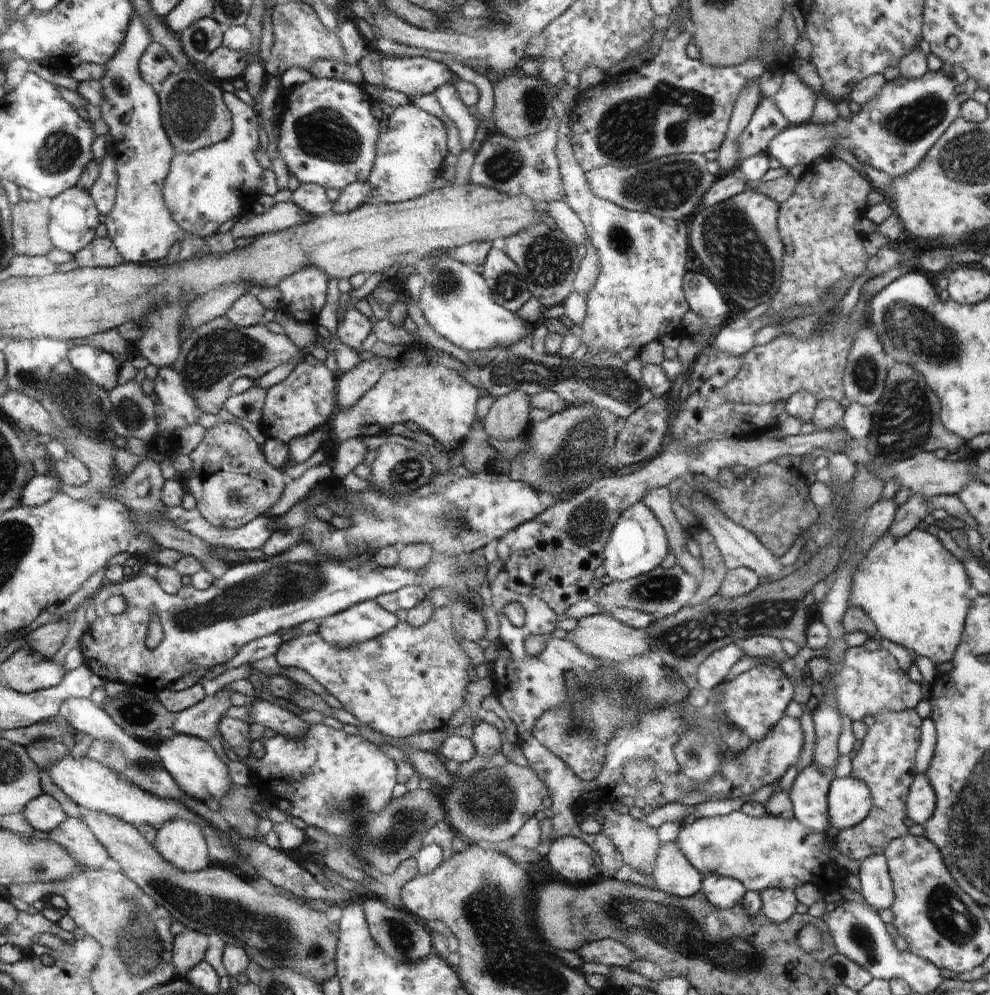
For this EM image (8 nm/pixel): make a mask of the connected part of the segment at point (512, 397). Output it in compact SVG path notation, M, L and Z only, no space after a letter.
M522 390L502 394L492 404L483 420L485 432L494 440L512 440L520 437L528 424L530 402Z

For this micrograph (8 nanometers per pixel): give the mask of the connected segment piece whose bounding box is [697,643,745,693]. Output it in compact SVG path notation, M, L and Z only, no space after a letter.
M731 643L710 654L697 671L698 684L703 693L711 692L715 687L727 680L731 668L737 664L745 653L738 643Z

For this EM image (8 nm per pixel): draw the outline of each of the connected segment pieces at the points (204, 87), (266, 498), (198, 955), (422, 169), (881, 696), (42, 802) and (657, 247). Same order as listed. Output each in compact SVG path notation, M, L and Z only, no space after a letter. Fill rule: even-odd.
M194 68L191 71L179 70L159 87L164 128L174 144L177 153L198 152L228 141L234 132L234 116L225 100L225 91L212 80L204 78Z
M220 422L208 428L204 442L194 450L189 457L193 462L192 470L184 478L188 491L196 498L197 508L218 528L232 528L248 524L254 518L266 515L268 510L278 502L287 483L290 482L285 470L271 466L264 457L260 446L252 439L242 426L234 422ZM238 454L244 454L246 465L241 468L238 463Z
M187 929L177 936L174 950L174 964L178 966L180 978L187 976L206 959L210 950L210 936L202 931Z
M411 102L398 106L389 116L383 116L376 142L376 163L369 176L370 197L366 204L400 203L429 193L436 178L441 177L449 154L445 124L414 106Z
M864 646L846 649L842 664L836 672L836 704L840 717L846 716L853 722L864 721L866 716L876 716L882 710L914 709L922 701L922 688L912 682L907 674L902 672L896 658L885 649L870 652Z
M48 794L38 796L36 800L26 806L23 814L36 831L48 834L69 820L64 806L54 796L48 796Z
M562 118L558 126L558 160L560 160L560 174L564 182L566 205L580 218L586 228L588 243L593 245L600 256L600 276L594 288L586 294L586 320L582 330L581 342L589 350L612 350L619 355L626 348L633 348L640 352L646 344L658 342L664 334L672 334L680 330L682 316L688 312L683 291L683 280L686 275L686 252L688 252L688 226L685 220L665 220L648 212L631 211L621 208L608 200L594 196L586 180L585 170L574 158L572 152L573 132L569 127L569 118Z

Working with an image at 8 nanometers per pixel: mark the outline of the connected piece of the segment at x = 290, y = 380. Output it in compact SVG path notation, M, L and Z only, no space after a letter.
M309 353L305 354L287 378L274 384L267 393L264 415L258 426L267 438L276 438L286 445L324 426L330 420L332 410L336 406L336 380L332 372L326 368L324 362L316 360Z

